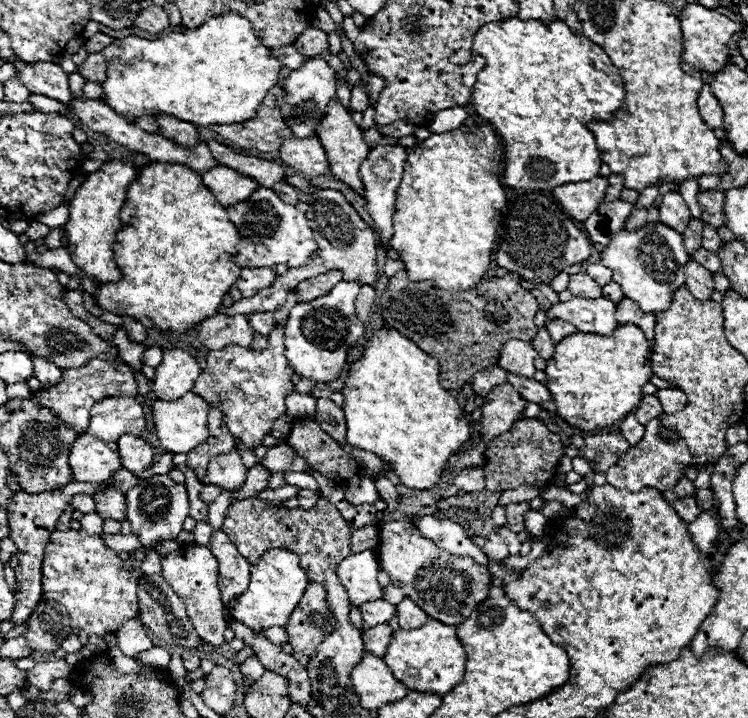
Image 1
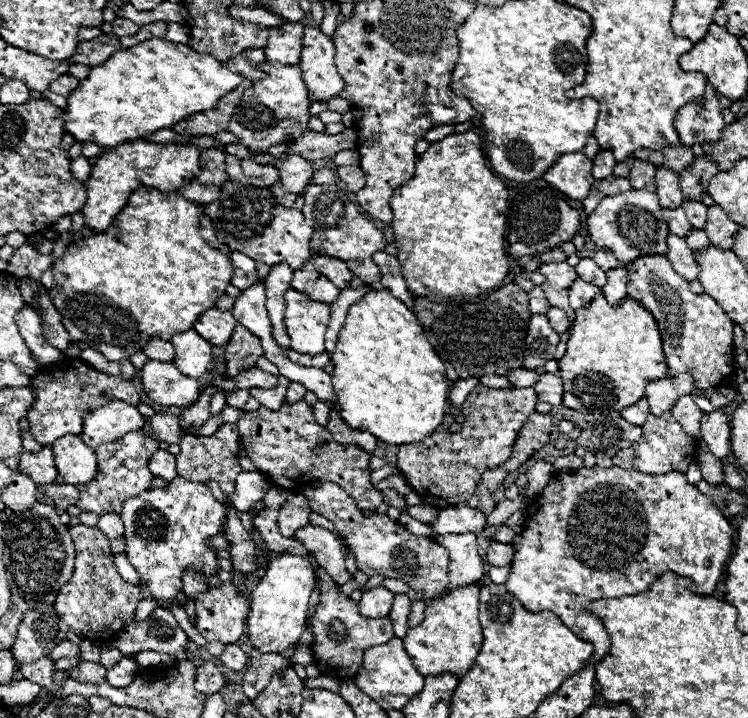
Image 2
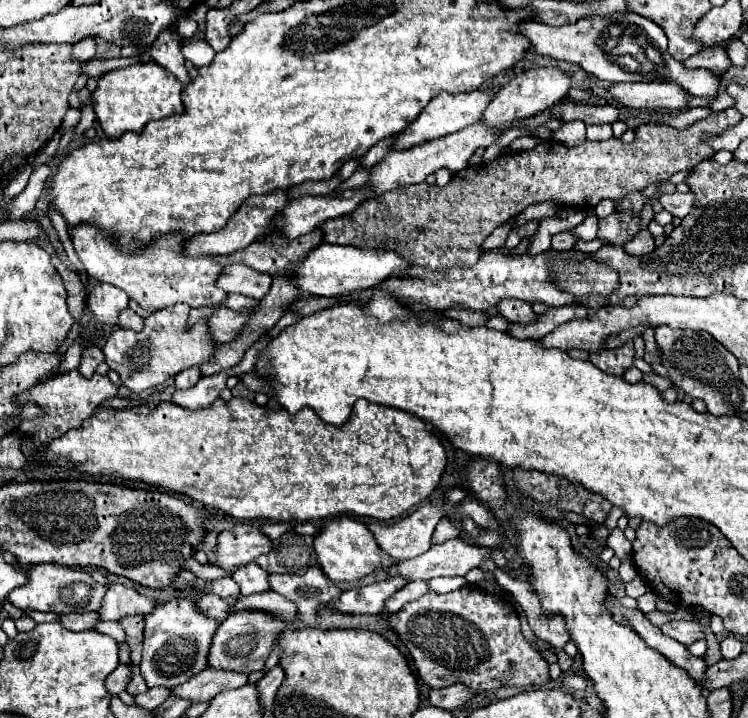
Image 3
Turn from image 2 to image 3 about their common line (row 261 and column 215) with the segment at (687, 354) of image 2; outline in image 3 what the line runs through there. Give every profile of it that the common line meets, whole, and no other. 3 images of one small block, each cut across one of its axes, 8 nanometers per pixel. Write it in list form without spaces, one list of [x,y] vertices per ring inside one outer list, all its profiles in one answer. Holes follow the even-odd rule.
[[[242,610],[232,612],[224,624],[218,626],[216,636],[212,640],[212,650],[208,654],[210,668],[216,670],[236,670],[250,674],[254,670],[262,670],[266,658],[270,656],[278,636],[282,634],[286,626],[280,622],[280,618],[272,618],[272,614],[264,614],[262,610]]]

